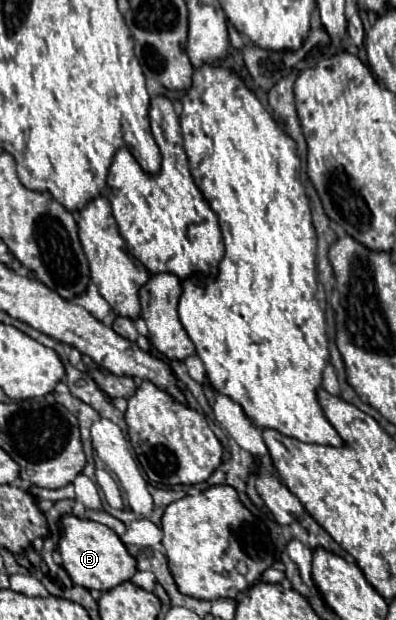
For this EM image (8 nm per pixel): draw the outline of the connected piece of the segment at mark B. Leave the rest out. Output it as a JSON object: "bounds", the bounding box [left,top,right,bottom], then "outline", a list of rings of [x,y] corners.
{"bounds":[57,514,135,590],"outline":[[[65,514],[59,520],[61,538],[57,544],[57,552],[61,554],[61,566],[73,580],[73,584],[83,586],[87,590],[109,590],[125,580],[131,580],[135,568],[135,558],[127,552],[125,544],[119,540],[119,536],[93,520],[81,520],[77,516]]]}

